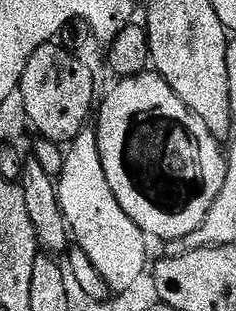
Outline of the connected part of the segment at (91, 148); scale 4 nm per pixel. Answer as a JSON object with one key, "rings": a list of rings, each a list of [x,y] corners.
{"rings":[[[94,129],[82,130],[66,147],[59,178],[65,180],[70,174],[76,174],[79,178],[87,178],[91,174],[91,182],[67,182],[64,186],[62,183],[58,187],[61,212],[65,216],[74,241],[84,250],[85,255],[89,256],[93,267],[107,281],[111,292],[129,289],[148,269],[148,239],[143,229],[133,224],[125,208],[117,204],[113,188],[107,186],[105,168],[101,164],[99,135]]]}

